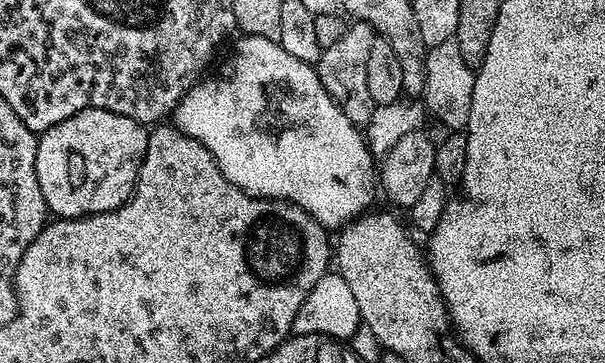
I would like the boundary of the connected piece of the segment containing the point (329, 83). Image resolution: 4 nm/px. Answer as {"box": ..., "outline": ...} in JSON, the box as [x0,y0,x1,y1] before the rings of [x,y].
{"box":[314,21,377,128],"outline":[[[353,21],[345,29],[342,40],[331,48],[320,51],[320,58],[314,63],[314,69],[326,92],[338,104],[340,111],[357,128],[367,127],[376,110],[376,102],[370,96],[370,88],[366,84],[366,60],[370,57],[370,44],[377,38],[376,31],[370,29],[365,22]]]}

